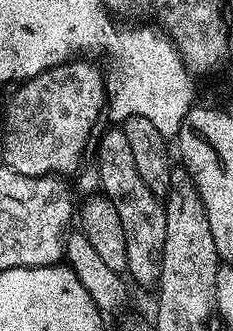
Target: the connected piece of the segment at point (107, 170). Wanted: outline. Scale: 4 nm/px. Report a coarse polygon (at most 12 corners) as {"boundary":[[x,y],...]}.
{"boundary":[[124,128],[97,145],[100,192],[114,205],[128,276],[156,282],[162,198],[139,179]]}

